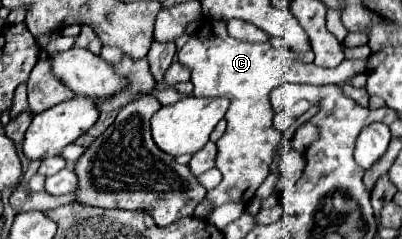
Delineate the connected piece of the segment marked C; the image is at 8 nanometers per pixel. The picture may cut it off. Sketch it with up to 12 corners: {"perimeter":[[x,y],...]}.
{"perimeter":[[203,18],[179,50],[193,96],[227,98],[209,214],[247,202],[283,134],[271,90],[343,84],[365,60],[301,62]]}

